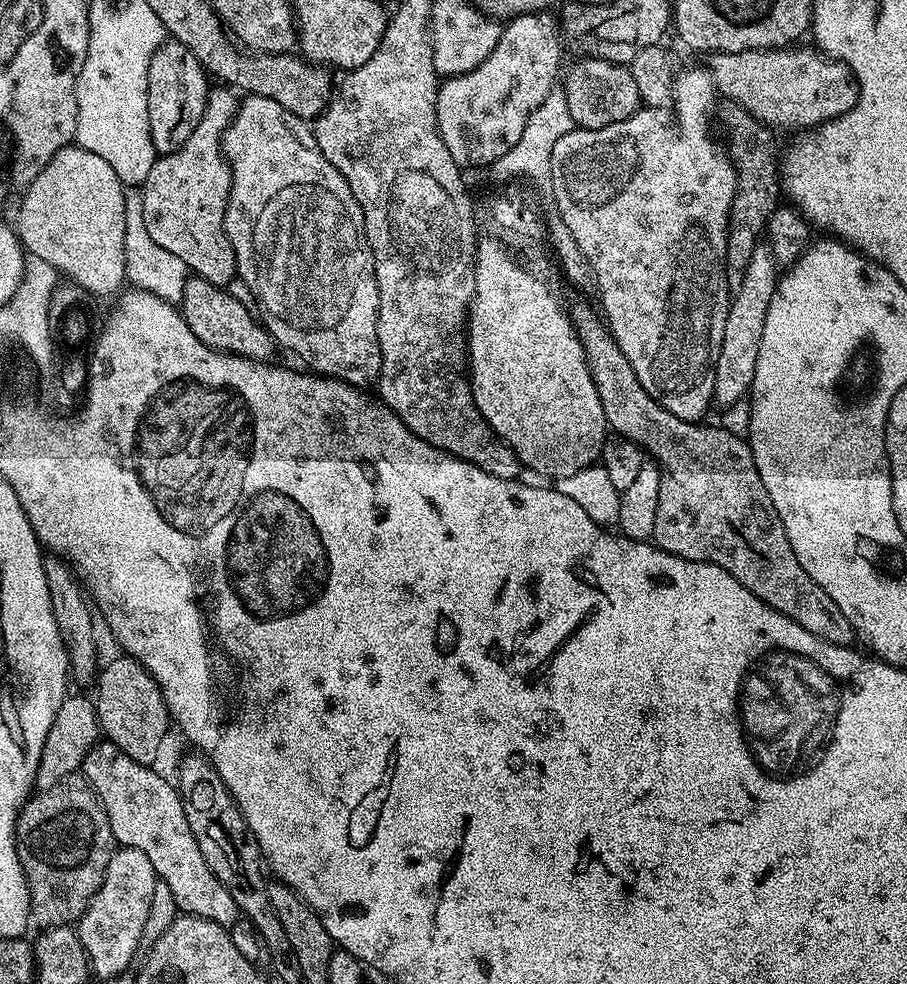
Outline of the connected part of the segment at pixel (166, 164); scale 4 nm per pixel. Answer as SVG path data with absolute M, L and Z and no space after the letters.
M216 86L209 91L208 101L204 107L202 118L198 126L186 138L186 142L178 150L165 152L155 162L142 185L142 218L146 222L146 230L162 250L170 250L182 258L189 273L206 278L206 282L227 286L231 280L237 279L236 255L234 246L224 229L224 215L228 209L228 195L232 185L232 172L228 169L228 161L224 159L222 141L224 131L236 117L238 96L233 89L227 86Z

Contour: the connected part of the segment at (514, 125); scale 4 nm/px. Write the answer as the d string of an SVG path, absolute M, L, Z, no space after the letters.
M547 11L542 12L531 12L525 16L514 16L511 20L507 21L503 25L500 37L498 38L498 46L494 46L494 50L486 58L486 62L482 62L482 66L478 66L474 70L470 70L466 74L461 76L450 76L447 77L437 87L436 90L436 121L438 122L438 130L440 131L440 137L442 142L446 142L446 150L450 150L450 158L454 158L454 162L458 165L463 166L465 169L468 168L484 168L487 169L489 166L496 163L498 158L502 158L502 154L506 154L511 150L513 146L518 142L518 138L522 138L522 130L526 126L528 116L540 105L551 92L557 87L558 77L561 75L560 72L560 40L562 41L562 28L556 20Z

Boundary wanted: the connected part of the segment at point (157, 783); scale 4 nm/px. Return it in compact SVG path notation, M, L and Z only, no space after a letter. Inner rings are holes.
M98 742L86 755L82 765L82 775L88 785L96 791L96 797L104 808L110 822L112 839L117 845L142 850L150 858L158 879L170 886L174 902L181 913L198 918L206 918L221 924L232 933L234 946L242 950L247 960L259 961L262 945L251 927L241 923L242 917L234 898L230 898L226 886L214 878L198 842L186 822L186 810L180 801L177 785L171 779L156 773L155 767L134 762L118 746ZM236 923L240 924L236 924ZM244 927L244 928L243 928Z

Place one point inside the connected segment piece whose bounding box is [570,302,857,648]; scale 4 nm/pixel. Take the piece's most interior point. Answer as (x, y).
(696, 519)

